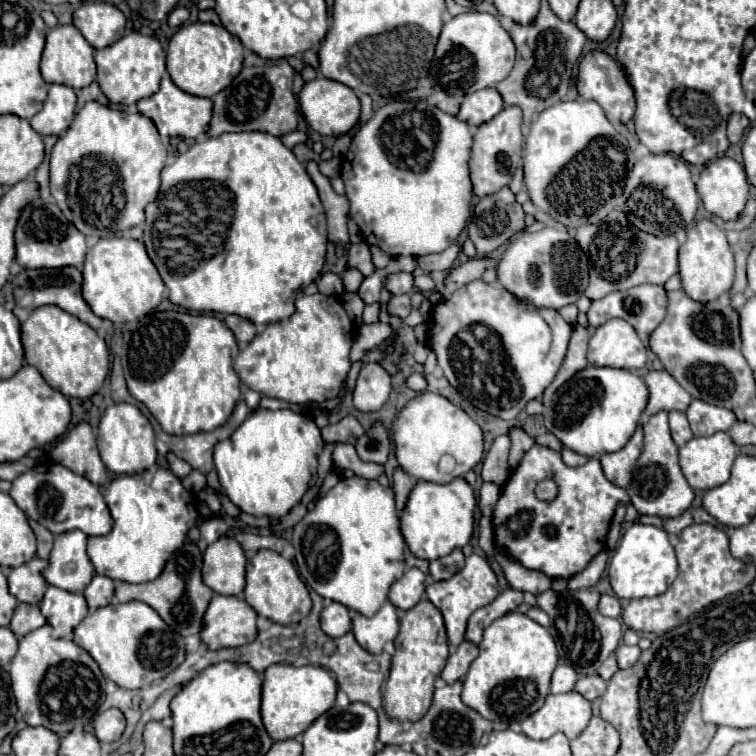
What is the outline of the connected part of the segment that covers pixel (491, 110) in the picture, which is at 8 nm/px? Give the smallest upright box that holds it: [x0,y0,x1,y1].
[458,89,504,127]

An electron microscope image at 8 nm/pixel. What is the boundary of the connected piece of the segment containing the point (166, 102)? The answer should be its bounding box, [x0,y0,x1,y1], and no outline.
[138,75,212,139]

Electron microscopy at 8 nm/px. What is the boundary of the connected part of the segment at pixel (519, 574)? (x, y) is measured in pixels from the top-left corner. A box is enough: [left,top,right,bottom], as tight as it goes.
[496,551,552,595]

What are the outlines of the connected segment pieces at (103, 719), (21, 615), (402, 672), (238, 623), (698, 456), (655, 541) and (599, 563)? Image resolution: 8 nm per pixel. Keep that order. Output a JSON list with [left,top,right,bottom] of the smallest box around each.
[[94,709,126,743],[10,603,46,639],[384,599,448,721],[200,595,256,651],[680,433,738,489],[608,521,678,599],[568,549,608,591]]

